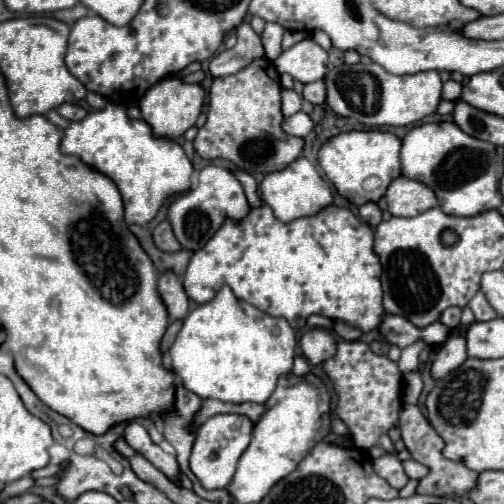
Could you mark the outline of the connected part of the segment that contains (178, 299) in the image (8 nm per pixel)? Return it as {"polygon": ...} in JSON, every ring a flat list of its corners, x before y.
{"polygon":[[164,272,158,276,158,294,168,310,170,320,184,320,190,302,182,288,182,282,176,278,174,272]]}

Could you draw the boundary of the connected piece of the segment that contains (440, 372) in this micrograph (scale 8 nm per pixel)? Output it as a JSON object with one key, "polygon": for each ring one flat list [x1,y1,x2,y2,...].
{"polygon":[[456,334,446,344,442,344,438,348,436,360,432,364,432,376,434,378,444,378,448,372,458,368,466,358,468,358,466,338,464,338,464,334]]}

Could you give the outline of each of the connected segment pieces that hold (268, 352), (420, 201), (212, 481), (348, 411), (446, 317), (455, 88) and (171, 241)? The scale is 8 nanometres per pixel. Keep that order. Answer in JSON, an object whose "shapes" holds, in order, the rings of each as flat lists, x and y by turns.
{"shapes":[[[224,286,216,298,208,304,196,306,184,320,182,330,178,332,170,348,170,370,180,376,184,388,200,396,202,400,214,398,220,402,258,402,264,404,276,388,280,376,292,372,292,360,296,354,296,332,284,318,274,318,252,304,236,298,228,286]],[[398,176,396,180,392,180,386,190,386,202,392,216,418,216,420,212,438,206,434,192,426,184,410,180,406,176]],[[238,414,212,416,198,428,190,456,190,470,200,480,202,488,220,490,230,484,236,472,236,462,242,456,244,448,248,448,250,434,252,434,252,422,246,416,238,416]],[[340,340,336,344,336,356,322,364,324,374,332,380,338,394,336,414,352,430,354,444,358,448,372,448,378,444,378,438,386,434,396,422,402,408,400,400,400,370,398,364,388,356,374,354,368,344,356,340]],[[452,306,452,308,448,308,448,310,444,310,444,312,442,312,440,322,442,322,442,324,446,324,446,326,450,326,450,328,454,328,454,326,458,326,458,324,460,324,460,314,462,314,462,310,460,310,460,308,456,308,456,306]],[[448,80,442,88,442,98,444,100,458,100,460,98,460,92,462,92,462,84,454,82,454,80]],[[164,220,160,222,154,232,152,232,152,238,154,238,154,244,156,248,160,248,162,252,178,252,182,246,178,244,178,240,174,238,174,232,170,228,170,224]]]}

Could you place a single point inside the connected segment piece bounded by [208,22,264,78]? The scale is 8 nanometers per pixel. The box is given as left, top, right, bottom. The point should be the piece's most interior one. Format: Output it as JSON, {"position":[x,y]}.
{"position":[248,47]}

